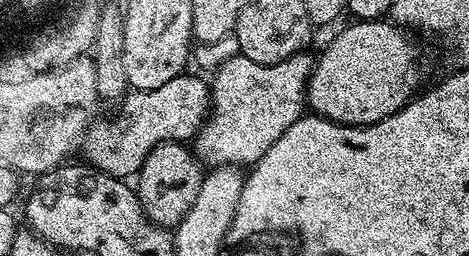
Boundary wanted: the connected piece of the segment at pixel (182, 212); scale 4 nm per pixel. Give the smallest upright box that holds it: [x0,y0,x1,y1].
[134,142,202,229]

